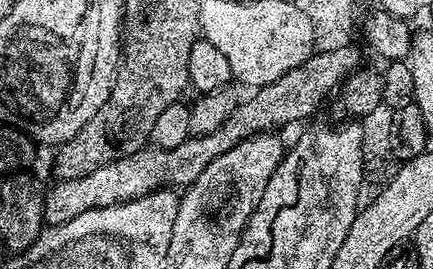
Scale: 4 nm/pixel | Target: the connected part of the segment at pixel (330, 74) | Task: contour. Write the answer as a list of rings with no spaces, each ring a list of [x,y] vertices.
[[[351,45],[334,52],[316,51],[301,67],[295,67],[278,81],[259,88],[245,103],[244,100],[237,102],[234,113],[230,113],[230,117],[226,117],[224,124],[214,129],[214,133],[192,135],[174,149],[149,145],[138,153],[110,161],[110,165],[102,165],[102,169],[94,169],[94,173],[86,173],[86,177],[59,180],[55,184],[57,187],[52,192],[49,190],[44,197],[45,224],[57,227],[74,221],[78,213],[141,199],[151,191],[191,187],[212,161],[218,161],[218,157],[230,153],[230,149],[239,143],[256,135],[275,132],[280,129],[276,127],[284,127],[287,123],[310,118],[319,109],[320,102],[361,66],[360,51],[356,47]]]

